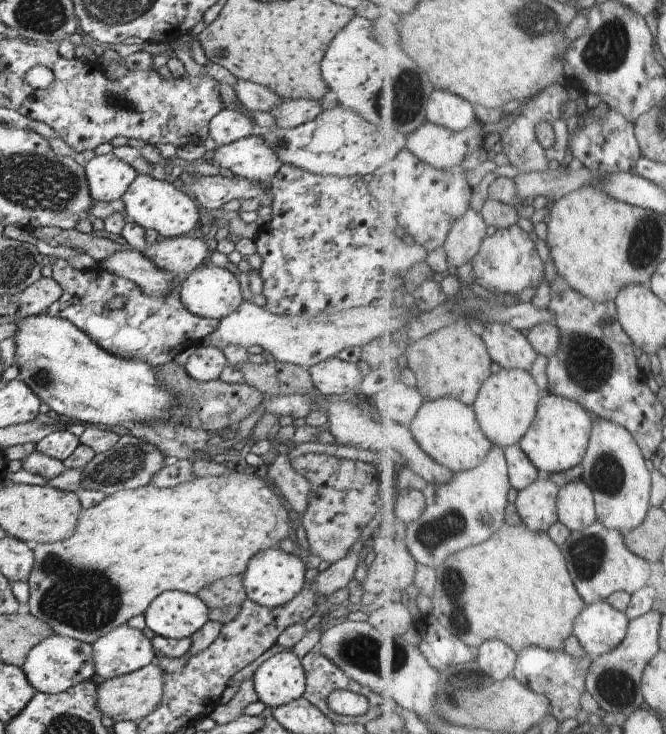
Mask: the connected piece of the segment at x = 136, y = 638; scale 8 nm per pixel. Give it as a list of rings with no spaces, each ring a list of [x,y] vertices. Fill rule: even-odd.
[[[127,623],[97,638],[91,647],[95,672],[104,679],[140,670],[156,658],[152,641]]]

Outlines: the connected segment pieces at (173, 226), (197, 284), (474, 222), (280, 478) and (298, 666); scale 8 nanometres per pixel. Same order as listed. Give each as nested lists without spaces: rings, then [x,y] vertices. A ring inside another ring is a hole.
[[[138,173],[128,190],[121,196],[125,204],[126,214],[132,222],[139,224],[145,230],[157,230],[162,238],[174,238],[186,234],[200,221],[196,202],[190,196],[177,190],[172,183],[157,180],[151,175]]]
[[[205,263],[197,266],[182,279],[179,288],[182,304],[192,313],[204,318],[227,317],[243,300],[240,283],[229,270]]]
[[[470,212],[458,221],[444,248],[453,267],[472,263],[490,236],[490,225],[481,212]]]
[[[279,454],[273,463],[268,464],[266,474],[267,480],[278,488],[288,506],[293,508],[294,512],[302,514],[309,501],[311,485],[292,468],[288,456]]]
[[[293,651],[280,652],[262,662],[252,676],[254,688],[260,701],[267,708],[277,707],[303,696],[306,675],[301,660]]]

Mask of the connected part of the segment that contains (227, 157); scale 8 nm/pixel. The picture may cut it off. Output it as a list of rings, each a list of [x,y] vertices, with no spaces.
[[[253,134],[218,147],[208,154],[206,160],[220,168],[228,168],[236,177],[268,184],[283,165],[280,157],[275,156],[275,150],[260,135]]]

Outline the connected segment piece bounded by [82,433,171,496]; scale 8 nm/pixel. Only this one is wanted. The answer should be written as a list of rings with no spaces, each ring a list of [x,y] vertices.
[[[134,434],[119,436],[118,442],[106,452],[95,457],[82,469],[85,474],[82,489],[101,489],[105,496],[114,494],[120,489],[133,489],[148,485],[151,478],[170,461],[165,454],[152,443],[143,441]]]

